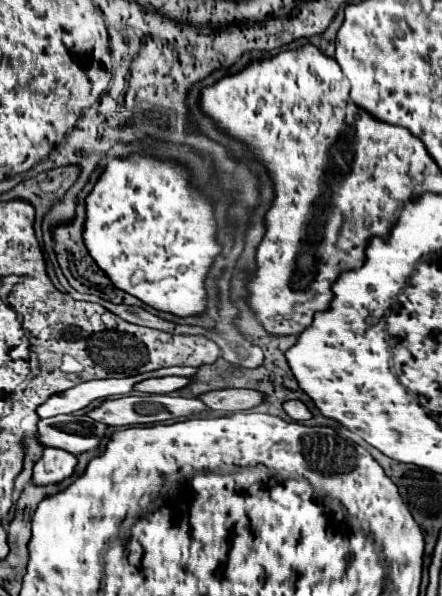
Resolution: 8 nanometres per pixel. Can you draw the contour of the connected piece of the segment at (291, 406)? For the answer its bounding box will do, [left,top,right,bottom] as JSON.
[283,401,311,421]

